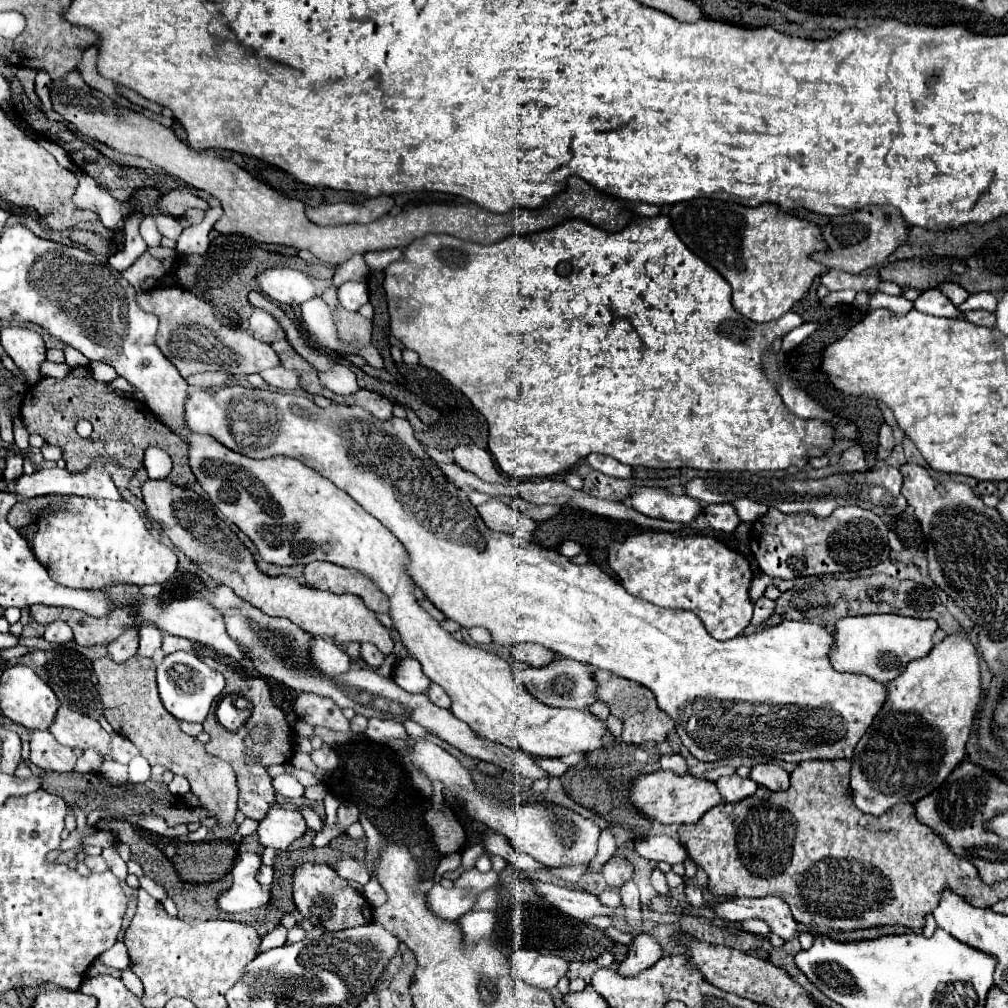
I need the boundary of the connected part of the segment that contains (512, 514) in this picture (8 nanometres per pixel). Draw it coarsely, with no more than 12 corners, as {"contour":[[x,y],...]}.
{"contour":[[503,501],[477,507],[491,531],[529,539],[537,523]]}

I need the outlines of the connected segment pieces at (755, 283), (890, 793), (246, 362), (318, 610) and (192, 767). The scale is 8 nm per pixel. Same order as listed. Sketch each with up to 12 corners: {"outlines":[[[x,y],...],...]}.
{"outlines":[[[775,203],[673,205],[679,239],[779,319],[827,271],[821,229]],[[947,635],[885,685],[851,757],[857,809],[937,789],[965,755],[977,649]],[[181,287],[139,291],[157,347],[181,377],[279,365],[269,343],[221,325]],[[165,479],[147,515],[213,581],[335,645],[393,653],[357,595],[265,575],[215,507]],[[93,663],[109,725],[187,777],[219,827],[237,819],[229,765],[179,729],[155,663]]]}

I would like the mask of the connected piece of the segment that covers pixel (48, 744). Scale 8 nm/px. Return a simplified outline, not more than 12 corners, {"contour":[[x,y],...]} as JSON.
{"contour":[[33,731],[29,761],[45,771],[69,773],[73,749],[49,731]]}

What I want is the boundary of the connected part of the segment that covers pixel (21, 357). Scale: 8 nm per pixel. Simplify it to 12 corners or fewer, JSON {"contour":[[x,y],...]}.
{"contour":[[1,329],[1,345],[27,383],[41,379],[45,341],[31,329]]}

